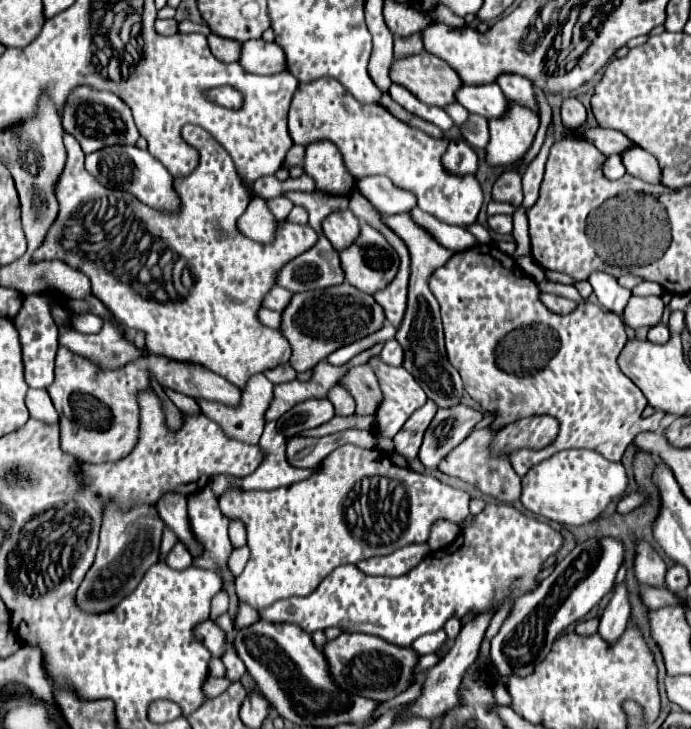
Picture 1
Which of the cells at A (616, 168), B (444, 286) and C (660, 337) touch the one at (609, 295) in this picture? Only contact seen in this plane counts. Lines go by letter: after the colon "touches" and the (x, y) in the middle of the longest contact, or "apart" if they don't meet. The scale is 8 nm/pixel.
A: apart
B: touches (608, 309)
C: apart

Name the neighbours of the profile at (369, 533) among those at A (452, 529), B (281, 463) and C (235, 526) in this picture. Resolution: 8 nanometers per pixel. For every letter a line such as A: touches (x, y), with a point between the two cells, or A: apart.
A: touches (441, 519)
B: touches (273, 488)
C: touches (244, 526)

